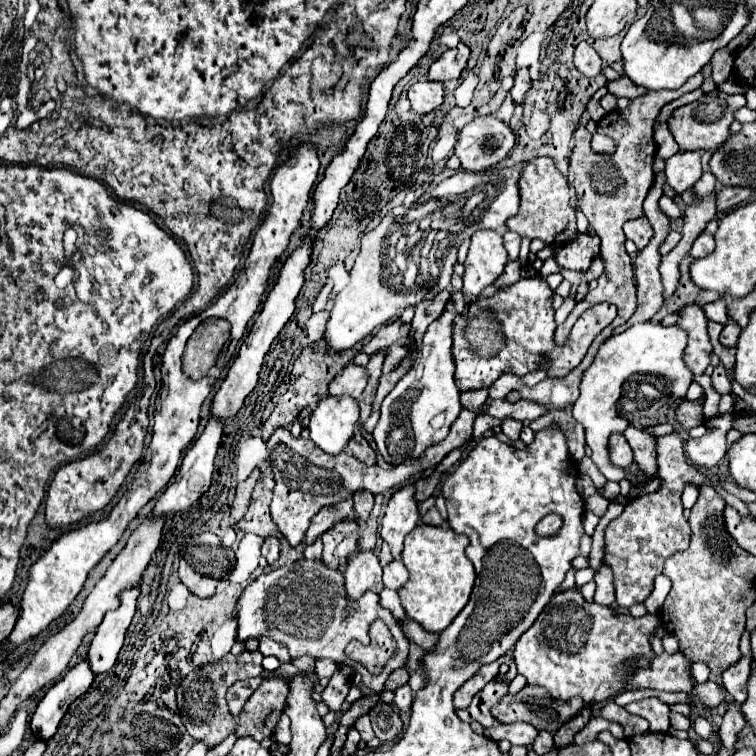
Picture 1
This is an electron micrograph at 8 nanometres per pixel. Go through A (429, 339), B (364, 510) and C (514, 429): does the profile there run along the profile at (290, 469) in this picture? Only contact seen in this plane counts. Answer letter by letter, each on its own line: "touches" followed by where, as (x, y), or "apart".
A: touches (431, 444)
B: touches (363, 489)
C: touches (512, 420)

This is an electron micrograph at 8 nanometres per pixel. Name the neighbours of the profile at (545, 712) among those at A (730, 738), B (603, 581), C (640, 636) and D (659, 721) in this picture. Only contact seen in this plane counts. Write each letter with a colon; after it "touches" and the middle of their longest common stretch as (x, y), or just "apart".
A: apart
B: apart
C: touches (557, 699)
D: apart

